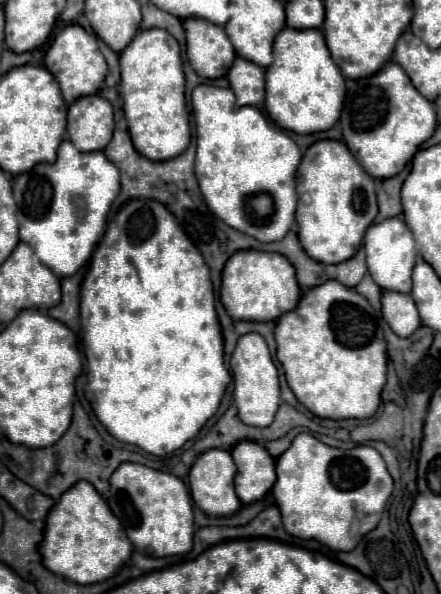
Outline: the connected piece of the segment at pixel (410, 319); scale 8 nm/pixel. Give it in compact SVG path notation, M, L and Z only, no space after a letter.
M384 292L382 294L382 314L388 326L398 336L412 336L420 328L420 316L410 294Z

